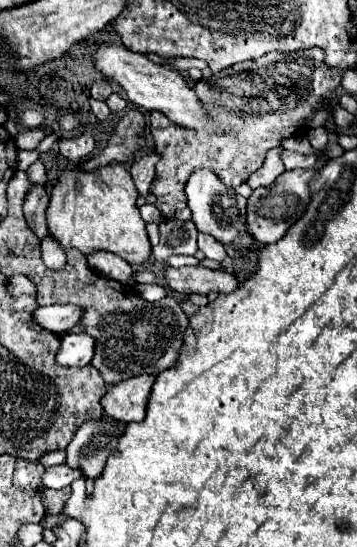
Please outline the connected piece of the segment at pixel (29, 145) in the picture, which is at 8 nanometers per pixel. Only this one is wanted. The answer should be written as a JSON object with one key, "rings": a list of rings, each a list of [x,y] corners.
{"rings":[[[44,129],[24,131],[24,133],[20,133],[20,135],[16,137],[16,145],[18,145],[18,149],[36,149],[36,147],[40,145],[40,141],[44,139],[46,133],[48,133],[48,131],[44,131]]]}

